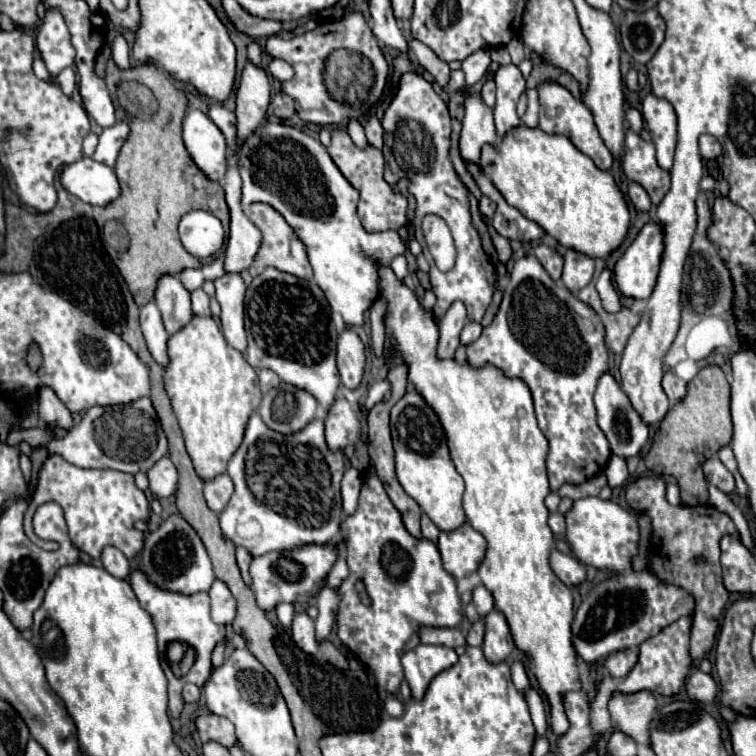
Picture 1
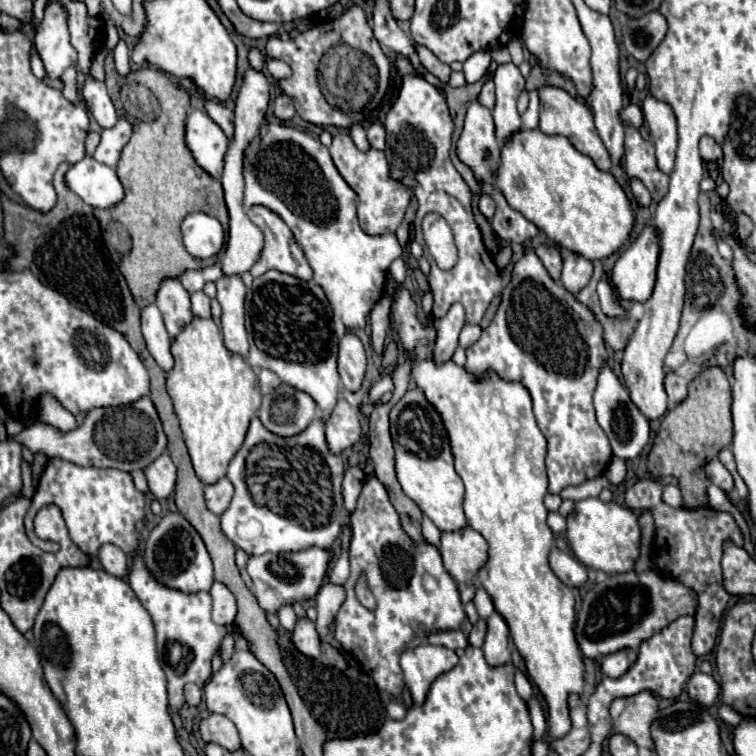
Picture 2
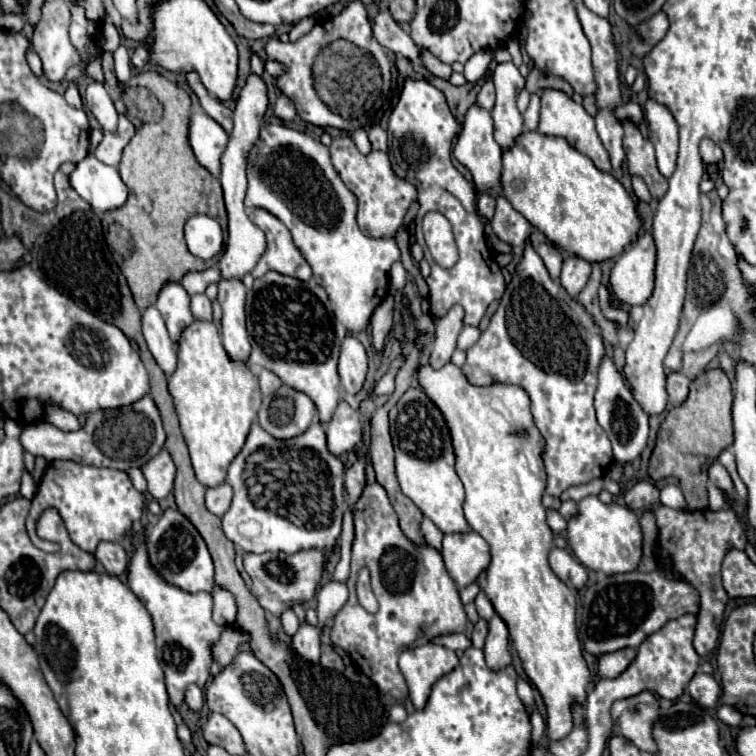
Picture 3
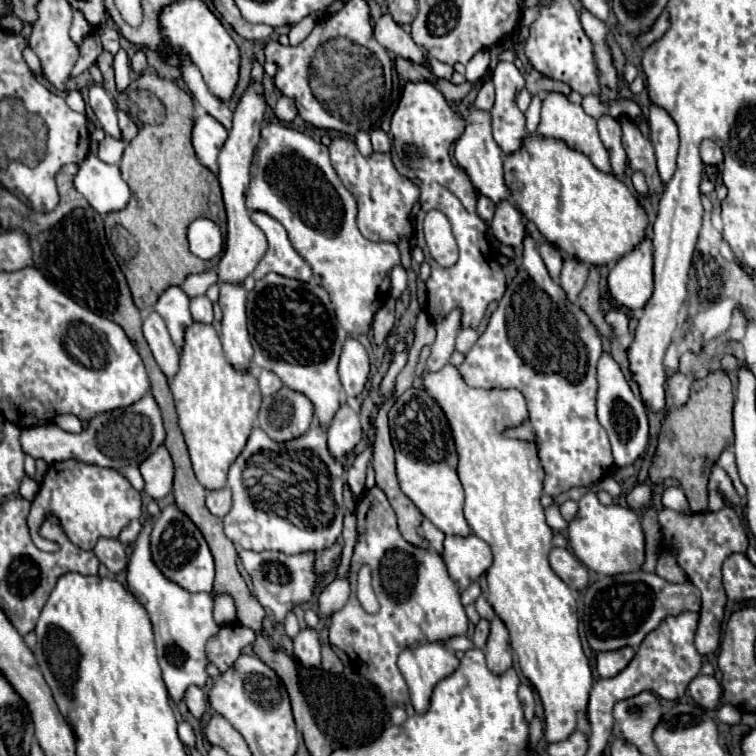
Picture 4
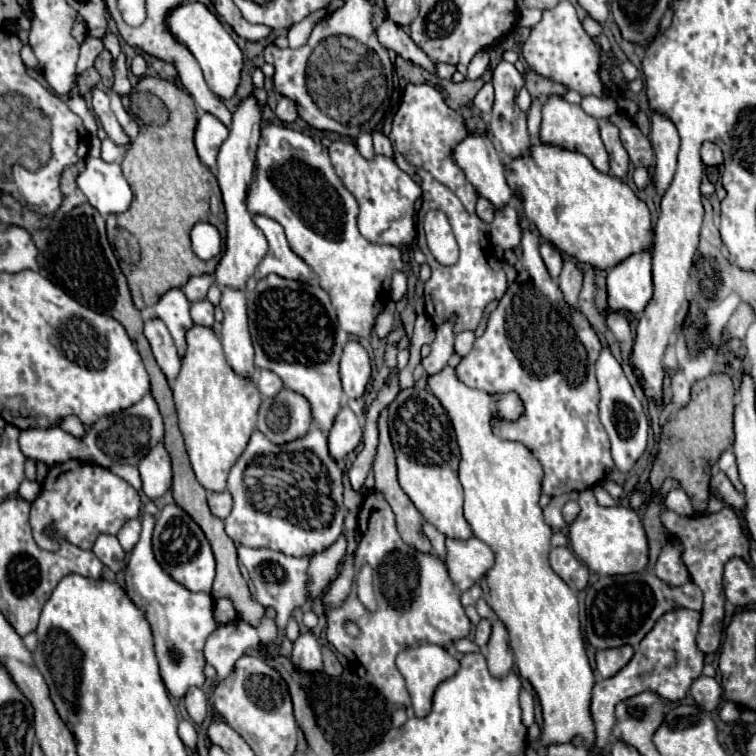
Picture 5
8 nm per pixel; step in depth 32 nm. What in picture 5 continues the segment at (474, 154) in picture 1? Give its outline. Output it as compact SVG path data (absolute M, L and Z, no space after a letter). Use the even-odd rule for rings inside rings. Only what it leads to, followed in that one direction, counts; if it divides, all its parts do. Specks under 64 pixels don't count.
M488 128L476 130L476 132L468 130L468 132L466 132L466 138L456 146L454 158L456 158L456 164L464 170L468 182L476 188L476 192L478 192L480 196L488 198L496 208L502 208L502 206L506 206L506 204L512 200L512 190L508 188L506 178L504 178L502 154L500 154L500 150L496 150Z

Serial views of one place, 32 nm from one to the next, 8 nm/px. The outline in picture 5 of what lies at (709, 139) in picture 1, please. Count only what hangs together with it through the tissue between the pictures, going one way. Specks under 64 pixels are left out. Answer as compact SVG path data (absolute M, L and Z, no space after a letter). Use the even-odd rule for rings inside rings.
M704 142L702 144L702 162L706 166L722 164L722 150L714 142Z

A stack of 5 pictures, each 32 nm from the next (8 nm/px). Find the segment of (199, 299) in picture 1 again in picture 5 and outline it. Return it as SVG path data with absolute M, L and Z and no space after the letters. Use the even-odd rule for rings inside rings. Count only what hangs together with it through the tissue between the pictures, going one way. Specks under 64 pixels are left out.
M208 298L192 302L190 312L192 312L194 324L204 324L204 326L212 326L214 324L214 306L212 306L212 302Z

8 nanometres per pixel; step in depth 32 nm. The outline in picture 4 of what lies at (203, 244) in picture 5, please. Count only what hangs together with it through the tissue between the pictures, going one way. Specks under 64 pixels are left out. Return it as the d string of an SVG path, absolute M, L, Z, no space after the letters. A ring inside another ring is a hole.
M196 218L188 224L190 252L202 260L210 260L222 250L222 232L210 218Z

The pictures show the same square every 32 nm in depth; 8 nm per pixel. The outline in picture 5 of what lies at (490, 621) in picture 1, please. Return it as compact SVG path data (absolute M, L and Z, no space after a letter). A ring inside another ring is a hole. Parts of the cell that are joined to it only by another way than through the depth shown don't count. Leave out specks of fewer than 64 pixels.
M496 620L492 624L492 634L490 634L490 640L488 640L488 646L486 646L484 654L486 654L488 670L496 678L506 676L514 666L512 652L508 652L508 630L500 620Z

